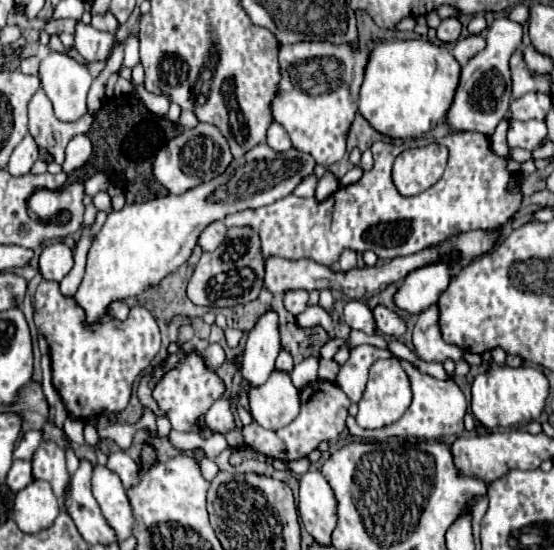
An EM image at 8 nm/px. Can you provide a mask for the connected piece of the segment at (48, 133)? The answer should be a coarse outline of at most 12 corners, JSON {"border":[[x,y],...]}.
{"border":[[42,89],[28,105],[30,135],[60,165],[68,141],[88,133],[94,113],[56,119]]}

